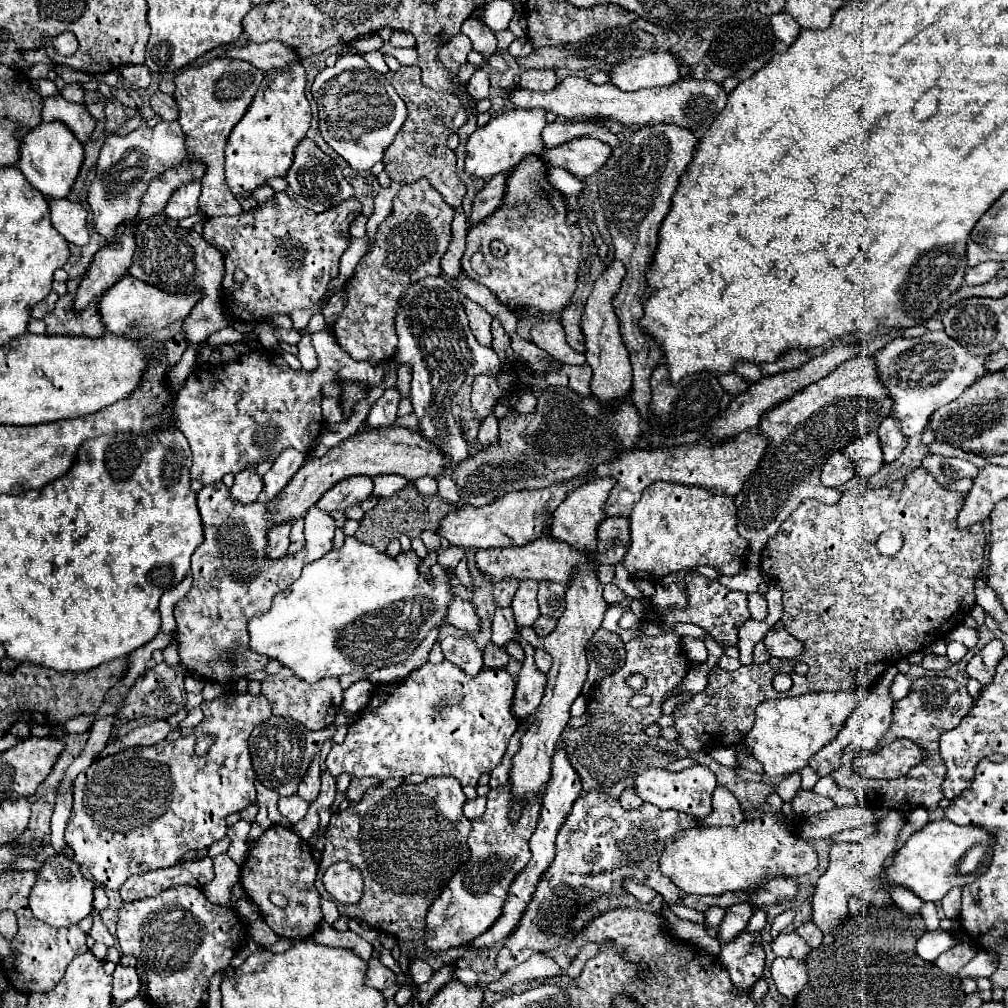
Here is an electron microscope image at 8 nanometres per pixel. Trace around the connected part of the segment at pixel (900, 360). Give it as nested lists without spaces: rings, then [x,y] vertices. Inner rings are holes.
[[[926,331],[920,337],[898,337],[882,347],[876,355],[876,371],[886,395],[892,399],[890,415],[900,421],[900,431],[906,437],[920,435],[928,423],[928,417],[942,405],[960,397],[960,393],[984,375],[986,357],[972,357],[962,345],[944,331]]]

